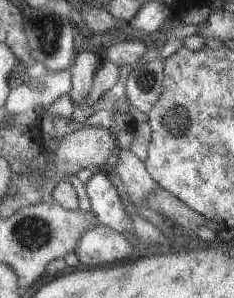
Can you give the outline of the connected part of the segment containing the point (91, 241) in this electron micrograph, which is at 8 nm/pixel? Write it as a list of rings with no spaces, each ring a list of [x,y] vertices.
[[[97,224],[83,233],[74,253],[85,266],[101,266],[127,260],[133,245],[123,235],[105,225]]]

